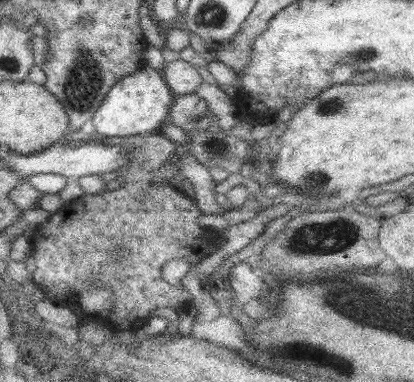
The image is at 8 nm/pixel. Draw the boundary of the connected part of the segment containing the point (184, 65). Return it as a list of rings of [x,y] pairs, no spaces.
[[[183,59],[166,62],[160,72],[175,95],[192,94],[203,82],[194,65]]]

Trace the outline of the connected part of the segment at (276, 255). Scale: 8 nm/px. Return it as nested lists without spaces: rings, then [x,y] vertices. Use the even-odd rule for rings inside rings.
[[[353,205],[340,209],[296,213],[295,217],[266,242],[262,252],[246,261],[255,271],[268,272],[274,277],[308,279],[318,278],[332,271],[353,272],[378,270],[384,252],[378,247],[381,227],[379,219],[356,212]]]

